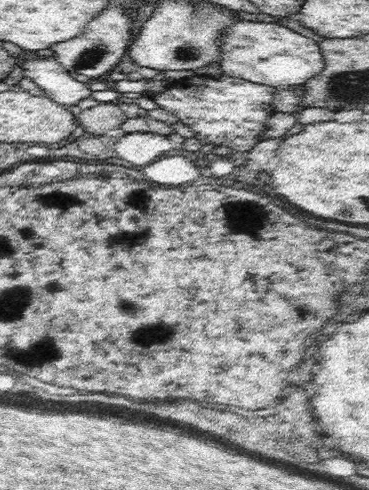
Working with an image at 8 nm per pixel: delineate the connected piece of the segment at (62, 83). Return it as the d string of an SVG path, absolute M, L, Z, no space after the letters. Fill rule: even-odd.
M23 53L18 59L25 77L32 79L49 99L69 108L78 101L91 97L91 91L86 84L73 79L62 65L54 58ZM29 55L29 57L27 57Z

